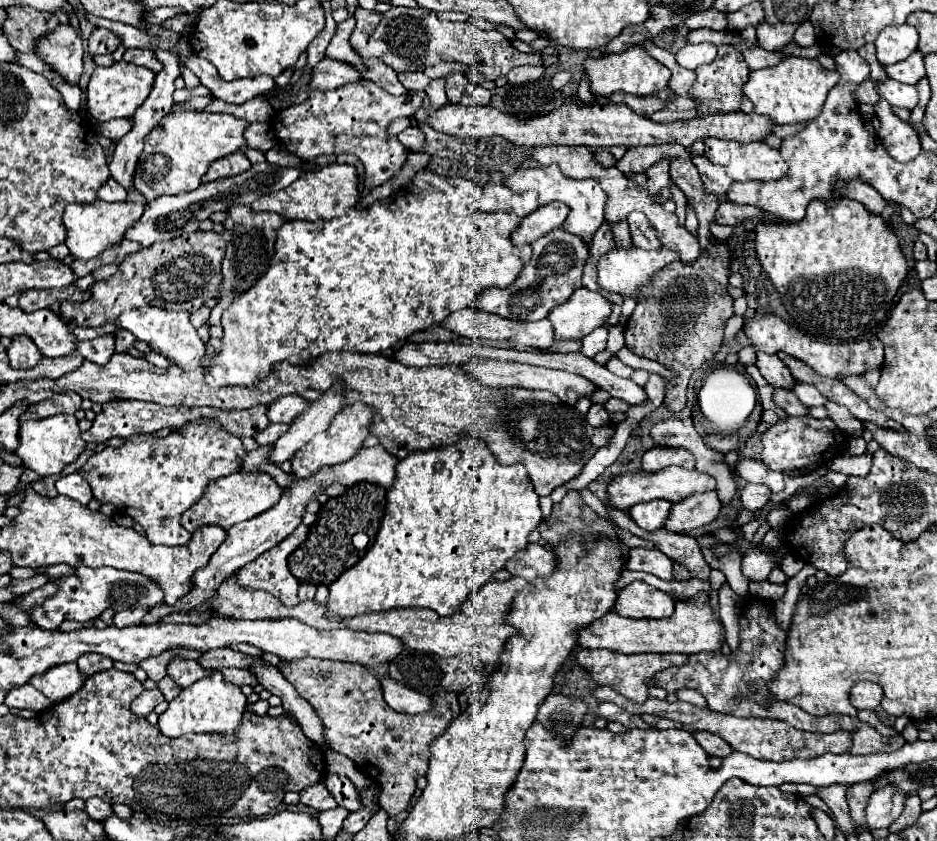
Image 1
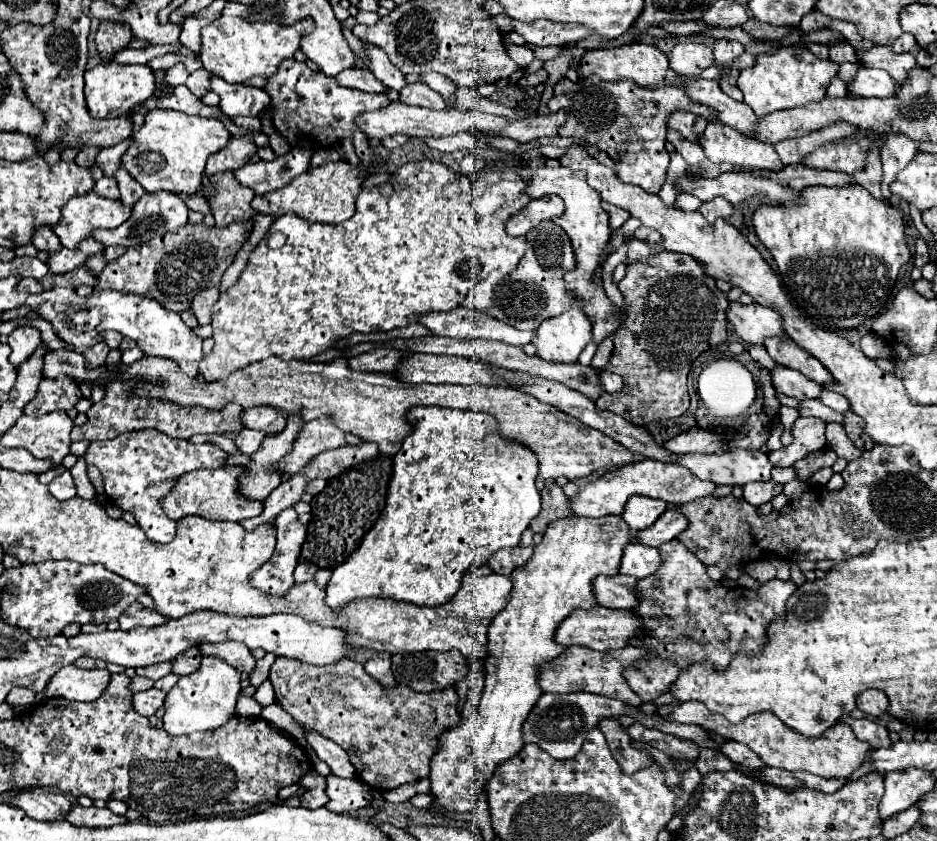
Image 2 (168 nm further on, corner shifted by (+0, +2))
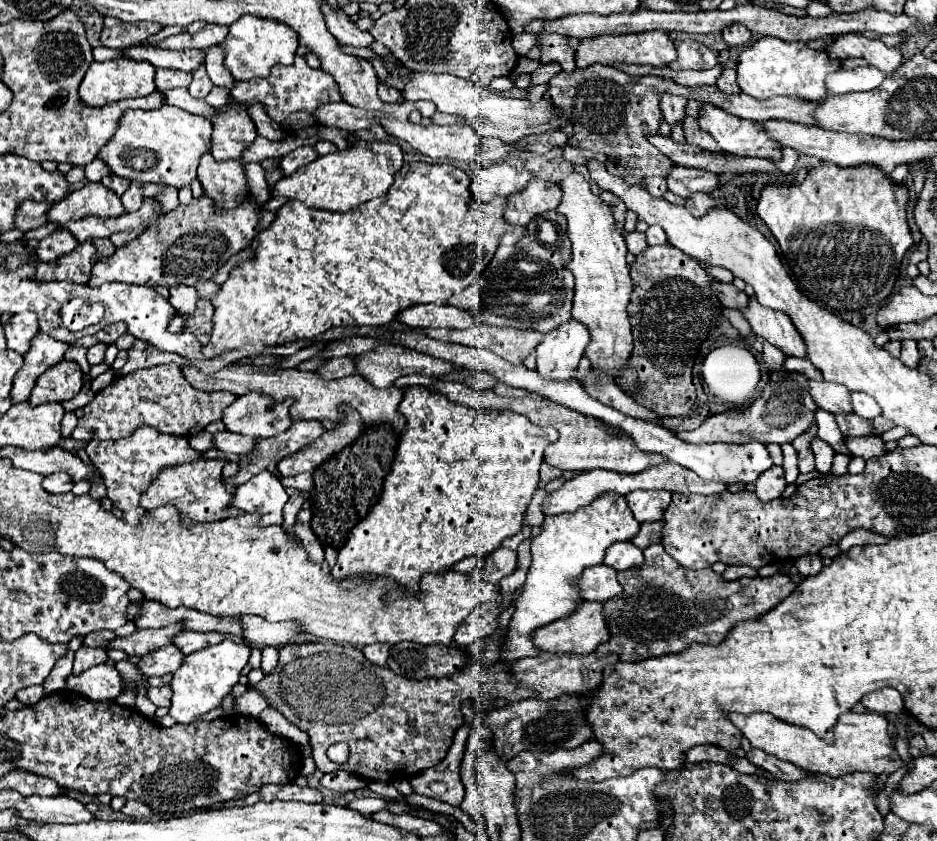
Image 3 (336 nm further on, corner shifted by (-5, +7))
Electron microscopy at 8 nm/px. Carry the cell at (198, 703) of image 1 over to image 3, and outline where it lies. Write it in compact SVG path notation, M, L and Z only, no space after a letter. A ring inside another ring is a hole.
M226 639L214 647L200 649L196 653L188 655L184 659L182 667L174 673L174 679L170 683L170 687L174 691L172 705L170 705L170 717L176 723L192 723L198 717L202 717L204 713L218 707L222 703L222 699L226 695L230 695L232 687L238 683L240 671L248 663L248 655L250 655L248 645L238 645L232 639Z

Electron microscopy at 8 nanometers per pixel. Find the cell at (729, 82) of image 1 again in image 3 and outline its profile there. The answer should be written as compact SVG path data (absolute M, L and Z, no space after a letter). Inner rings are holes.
M732 25L732 27L724 29L722 37L724 37L724 41L726 41L728 47L744 47L752 39L750 31L746 27L742 27L742 25Z

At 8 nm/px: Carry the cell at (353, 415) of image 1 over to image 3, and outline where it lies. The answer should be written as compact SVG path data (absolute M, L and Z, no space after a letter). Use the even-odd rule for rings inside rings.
M296 421L288 431L270 439L260 439L252 449L250 463L240 465L240 471L230 479L230 483L234 485L246 483L254 475L262 473L268 465L278 463L284 457L290 457L292 453L298 453L300 449L308 447L322 433L326 433L326 429L320 421Z

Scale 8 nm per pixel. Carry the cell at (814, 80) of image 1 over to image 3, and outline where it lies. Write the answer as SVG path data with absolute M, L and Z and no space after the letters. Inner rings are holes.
M760 37L750 47L742 49L738 57L738 85L742 93L754 99L768 97L802 97L804 101L820 101L826 97L824 79L828 73L834 73L840 67L840 61L832 61L826 51L816 51L804 43L788 43L778 37Z

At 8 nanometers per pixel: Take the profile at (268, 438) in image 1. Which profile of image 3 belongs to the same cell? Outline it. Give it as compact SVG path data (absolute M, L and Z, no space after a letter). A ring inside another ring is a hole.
M218 433L214 435L214 443L216 443L216 449L224 451L224 453L248 453L254 449L254 443L256 439L254 437L248 437L248 435L240 435L240 433Z

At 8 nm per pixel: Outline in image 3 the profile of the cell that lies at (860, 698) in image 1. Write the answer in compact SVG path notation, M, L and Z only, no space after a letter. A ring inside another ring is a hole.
M886 687L886 689L876 689L868 695L862 697L860 701L868 711L872 713L880 713L880 715L888 715L888 713L902 713L904 711L904 703L902 703L902 697L896 689L892 687Z

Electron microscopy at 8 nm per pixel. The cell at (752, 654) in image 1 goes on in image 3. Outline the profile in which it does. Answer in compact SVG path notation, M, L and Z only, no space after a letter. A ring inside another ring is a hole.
M662 543L644 549L644 557L646 561L640 569L618 573L624 593L604 603L610 641L596 649L598 653L616 653L626 663L680 653L692 643L720 645L738 623L762 617L796 589L788 575L726 581L712 569L684 569L668 557Z

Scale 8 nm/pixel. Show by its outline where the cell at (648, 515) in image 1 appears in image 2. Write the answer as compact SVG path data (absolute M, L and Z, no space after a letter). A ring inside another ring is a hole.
M631 496L625 504L623 520L633 530L645 530L649 528L663 512L667 510L667 502L663 500L651 500L647 496Z

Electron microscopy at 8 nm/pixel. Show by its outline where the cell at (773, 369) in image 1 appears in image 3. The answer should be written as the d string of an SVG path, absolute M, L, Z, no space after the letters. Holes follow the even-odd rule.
M808 379L808 393L816 405L828 413L850 413L850 391L844 385Z

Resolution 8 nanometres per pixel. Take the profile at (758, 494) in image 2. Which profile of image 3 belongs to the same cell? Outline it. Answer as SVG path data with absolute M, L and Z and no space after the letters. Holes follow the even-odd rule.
M772 467L756 479L756 491L754 493L760 497L760 501L772 501L772 499L780 497L784 487L786 487L784 469Z

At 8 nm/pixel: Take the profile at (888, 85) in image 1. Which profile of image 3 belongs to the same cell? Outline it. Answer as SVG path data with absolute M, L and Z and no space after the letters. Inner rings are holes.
M872 65L856 67L850 71L838 69L836 73L826 77L826 87L828 87L828 93L834 93L834 95L854 93L854 91L872 91L872 89L880 87L884 77L886 77L886 73Z

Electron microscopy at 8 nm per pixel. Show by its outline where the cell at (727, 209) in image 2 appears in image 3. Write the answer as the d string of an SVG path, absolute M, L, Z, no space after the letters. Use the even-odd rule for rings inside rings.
M694 193L694 195L686 201L686 209L688 209L692 215L696 215L696 217L706 215L710 209L714 209L714 205L716 205L716 201L714 201L714 197L708 195L708 193Z

